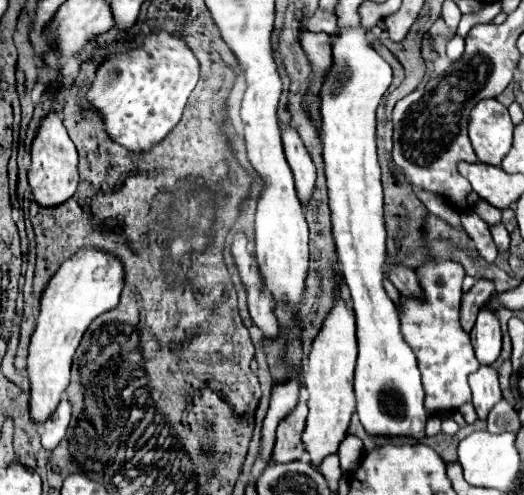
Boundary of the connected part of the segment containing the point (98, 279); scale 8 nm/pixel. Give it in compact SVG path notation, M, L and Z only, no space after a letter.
M84 247L68 261L64 261L46 285L46 291L42 293L40 301L36 329L30 339L30 353L26 365L30 379L30 419L36 425L42 425L58 407L70 381L70 365L76 345L82 339L82 333L92 323L92 319L118 305L122 285L122 263L116 257L110 257L94 247Z

